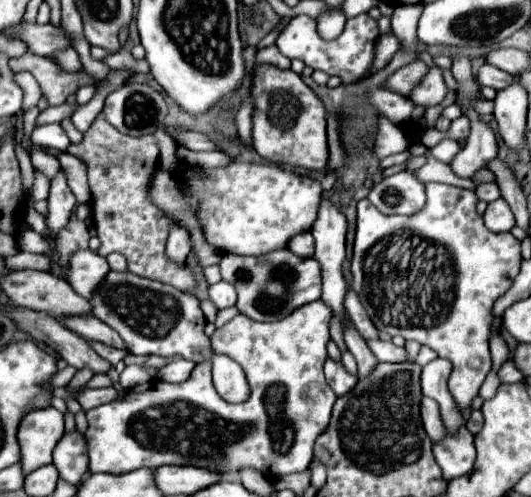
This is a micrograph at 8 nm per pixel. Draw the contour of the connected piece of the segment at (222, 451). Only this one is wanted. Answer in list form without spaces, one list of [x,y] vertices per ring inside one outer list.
[[[318,299],[298,307],[292,315],[278,323],[258,323],[248,319],[246,315],[236,315],[224,327],[214,331],[212,351],[228,355],[246,373],[250,397],[244,403],[228,403],[216,393],[210,375],[212,365],[210,361],[204,361],[198,363],[192,375],[182,383],[152,379],[128,389],[124,397],[114,403],[86,411],[90,473],[128,473],[138,467],[156,469],[160,465],[194,465],[226,477],[236,477],[240,469],[246,467],[266,477],[268,471],[274,477],[282,477],[308,469],[312,461],[314,441],[328,429],[332,405],[336,401],[336,395],[326,385],[322,371],[328,359],[326,345],[330,341],[330,311],[332,309],[322,303],[322,299]]]

